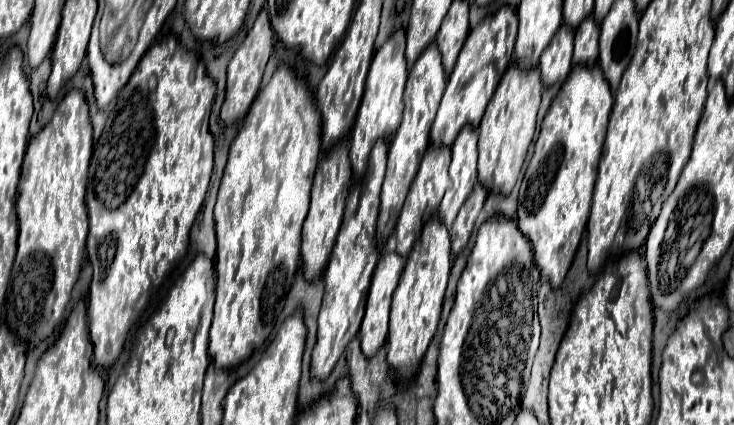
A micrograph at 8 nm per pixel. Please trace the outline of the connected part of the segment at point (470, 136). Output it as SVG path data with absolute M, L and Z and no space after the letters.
M465 126L453 144L453 160L449 168L451 186L445 192L439 208L439 216L447 228L451 228L459 208L477 182L477 138L479 132L471 126Z

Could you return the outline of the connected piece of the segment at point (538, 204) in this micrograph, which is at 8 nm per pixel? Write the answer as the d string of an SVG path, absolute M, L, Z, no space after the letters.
M575 66L543 120L535 154L525 172L517 224L533 244L535 264L549 278L553 288L559 288L565 280L589 218L611 106L613 94L601 68Z

